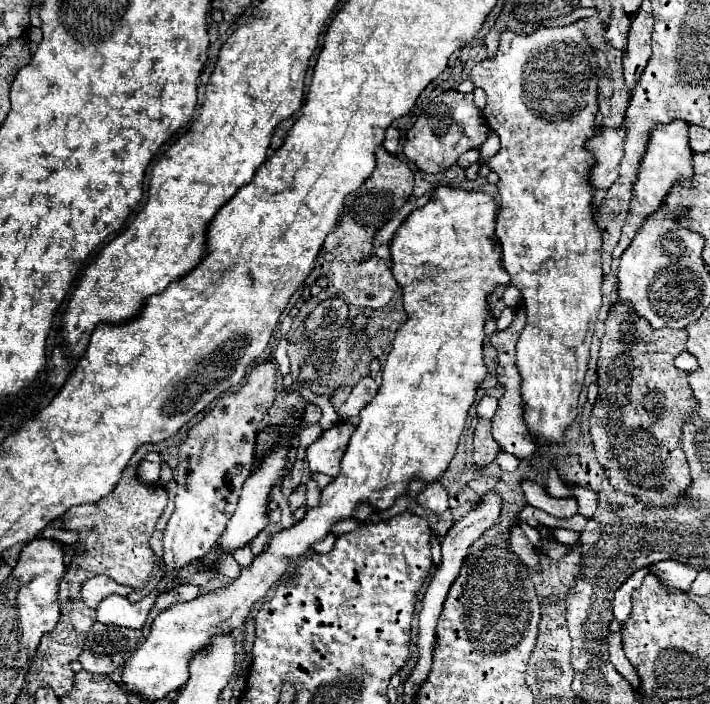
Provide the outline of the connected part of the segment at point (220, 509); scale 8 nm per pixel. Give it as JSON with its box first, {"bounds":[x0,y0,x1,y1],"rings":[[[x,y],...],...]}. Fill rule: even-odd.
{"bounds":[164,358,278,572],"rings":[[[274,358],[256,364],[244,382],[244,386],[232,394],[224,394],[216,406],[188,430],[188,440],[178,450],[178,470],[176,470],[176,498],[174,498],[174,512],[168,520],[166,532],[164,532],[164,564],[166,572],[182,570],[186,564],[202,560],[220,540],[222,532],[226,530],[226,524],[230,516],[236,510],[238,496],[242,490],[244,480],[248,478],[250,470],[254,468],[254,448],[256,448],[256,434],[262,418],[268,414],[268,410],[274,404],[276,398],[276,374],[278,374],[278,362]]]}

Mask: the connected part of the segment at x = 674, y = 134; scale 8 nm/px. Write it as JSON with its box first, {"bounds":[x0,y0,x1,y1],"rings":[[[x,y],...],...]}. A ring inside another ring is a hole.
{"bounds":[612,120,692,258],"rings":[[[682,120],[670,122],[670,124],[662,124],[662,126],[656,126],[652,130],[646,154],[644,154],[644,158],[640,162],[638,180],[634,182],[630,212],[628,212],[628,218],[624,222],[620,242],[614,248],[614,254],[612,254],[614,258],[620,258],[624,254],[624,250],[628,248],[628,244],[632,242],[632,238],[636,236],[640,226],[644,224],[644,220],[662,206],[664,198],[670,194],[674,184],[692,180],[692,148],[690,148],[690,142],[688,142],[688,130],[690,130],[690,124],[686,124]]]}

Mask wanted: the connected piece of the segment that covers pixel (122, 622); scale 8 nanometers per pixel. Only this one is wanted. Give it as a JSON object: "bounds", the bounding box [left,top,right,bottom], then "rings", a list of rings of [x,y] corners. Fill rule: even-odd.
{"bounds":[96,594,156,630],"rings":[[[148,594],[138,602],[130,602],[128,598],[120,598],[120,596],[108,596],[98,604],[96,612],[102,624],[116,624],[124,628],[142,630],[154,602],[156,602],[156,594]]]}

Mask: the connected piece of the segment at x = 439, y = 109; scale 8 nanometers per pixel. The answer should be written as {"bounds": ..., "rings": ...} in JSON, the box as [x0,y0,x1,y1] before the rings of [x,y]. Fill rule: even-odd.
{"bounds":[404,90,490,174],"rings":[[[448,90],[436,96],[420,114],[416,124],[408,130],[404,142],[404,154],[420,170],[428,174],[436,174],[440,170],[454,166],[462,152],[480,148],[488,136],[490,136],[490,128],[484,122],[482,110],[476,108],[474,104],[474,94],[460,94],[456,90]]]}

